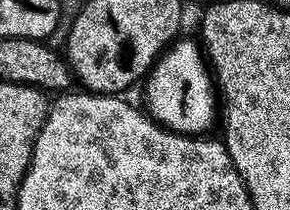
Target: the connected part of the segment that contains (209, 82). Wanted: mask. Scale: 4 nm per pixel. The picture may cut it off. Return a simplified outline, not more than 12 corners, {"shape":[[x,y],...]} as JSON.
{"shape":[[196,39],[174,40],[143,80],[148,115],[185,136],[219,116]]}

